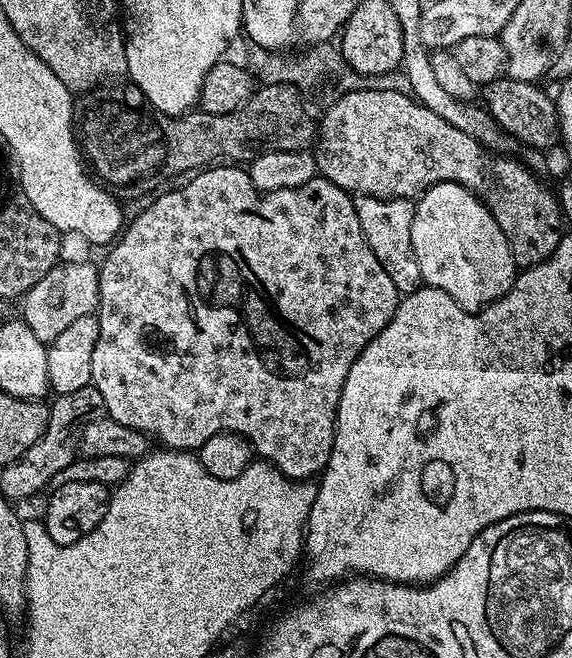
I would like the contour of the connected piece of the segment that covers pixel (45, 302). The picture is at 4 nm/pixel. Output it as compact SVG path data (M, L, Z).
M66 260L57 262L22 296L23 322L30 326L30 330L34 330L34 338L38 338L45 346L58 338L58 334L62 334L62 330L66 330L66 326L70 326L75 319L93 315L100 303L100 274L97 265L87 264L84 260Z

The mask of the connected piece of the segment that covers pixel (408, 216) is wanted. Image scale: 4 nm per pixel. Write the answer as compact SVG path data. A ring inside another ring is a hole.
M379 196L355 197L358 222L370 250L377 256L400 294L416 291L422 281L418 270L418 258L410 242L410 226L414 218L414 204L408 198L381 198Z

